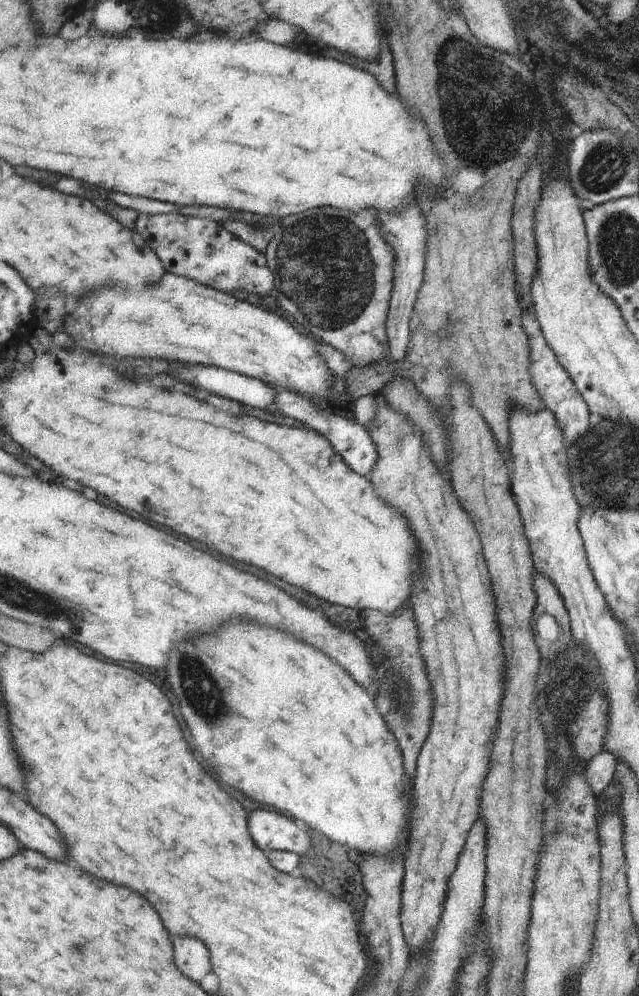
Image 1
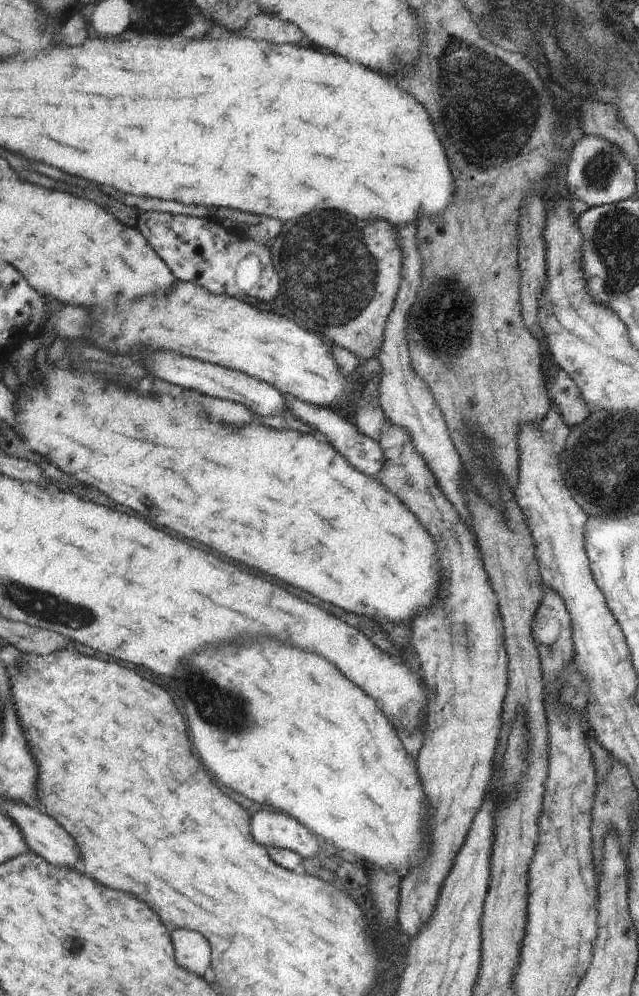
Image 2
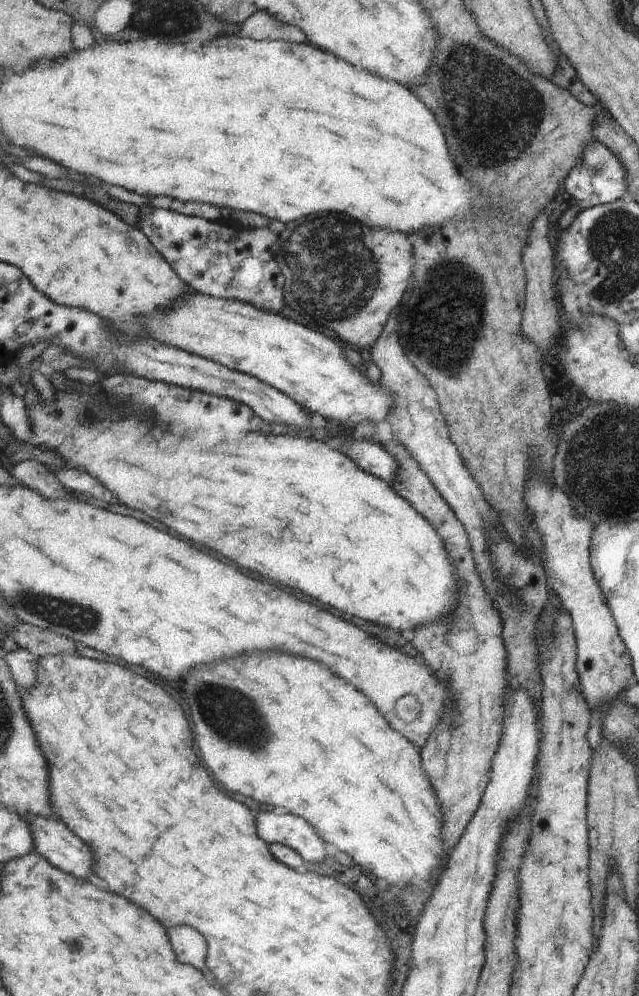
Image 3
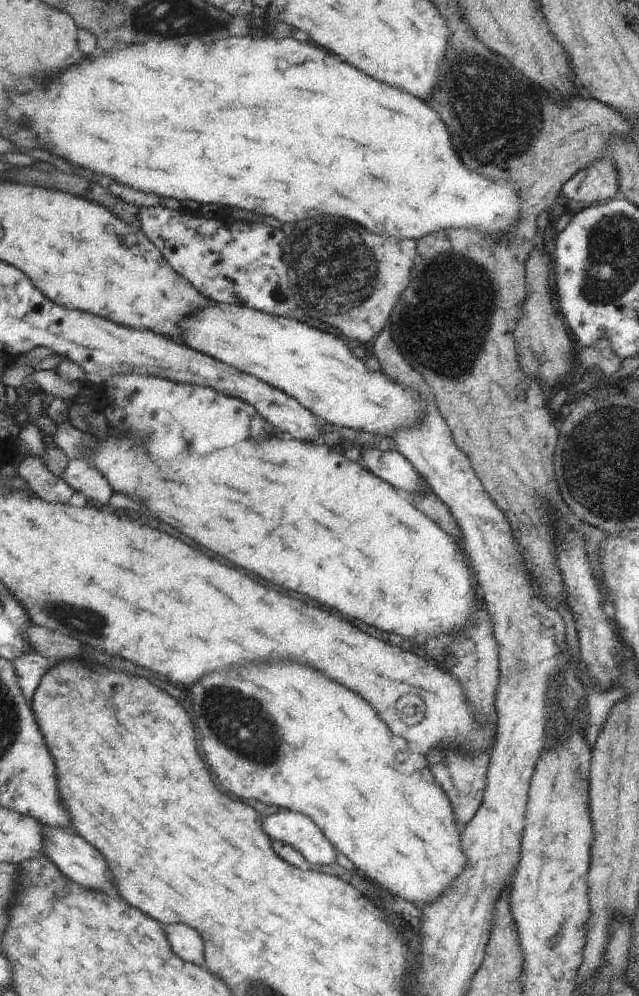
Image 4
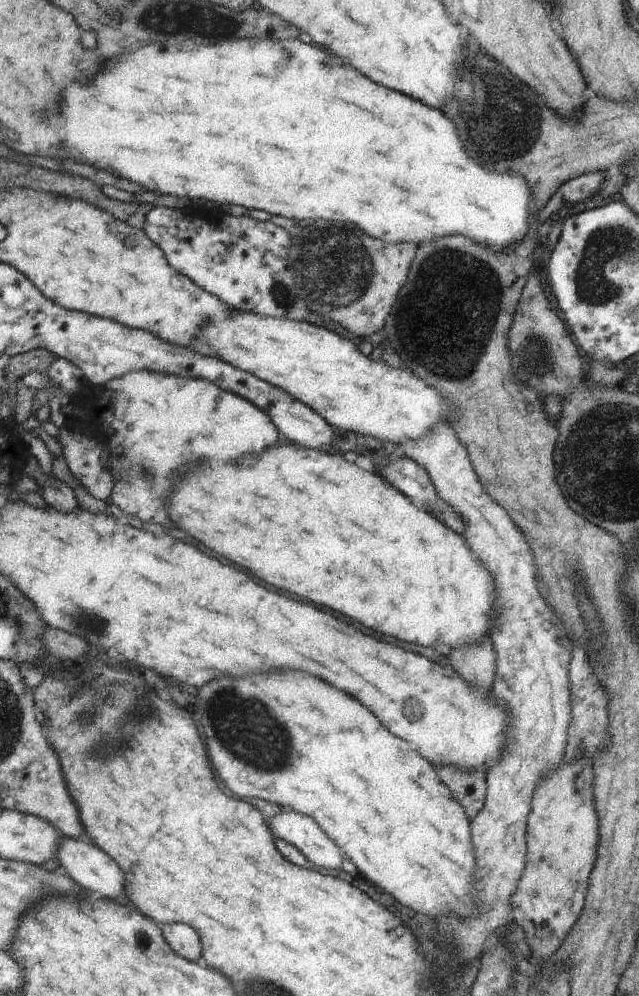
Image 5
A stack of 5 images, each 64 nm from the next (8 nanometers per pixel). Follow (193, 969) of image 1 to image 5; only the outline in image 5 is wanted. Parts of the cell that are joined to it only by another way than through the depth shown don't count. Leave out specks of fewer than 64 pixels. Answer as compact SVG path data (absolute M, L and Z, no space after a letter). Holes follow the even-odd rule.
M161 924L161 930L165 934L165 940L173 946L175 952L185 956L187 960L193 960L197 964L207 964L203 958L203 946L199 934L185 924Z

